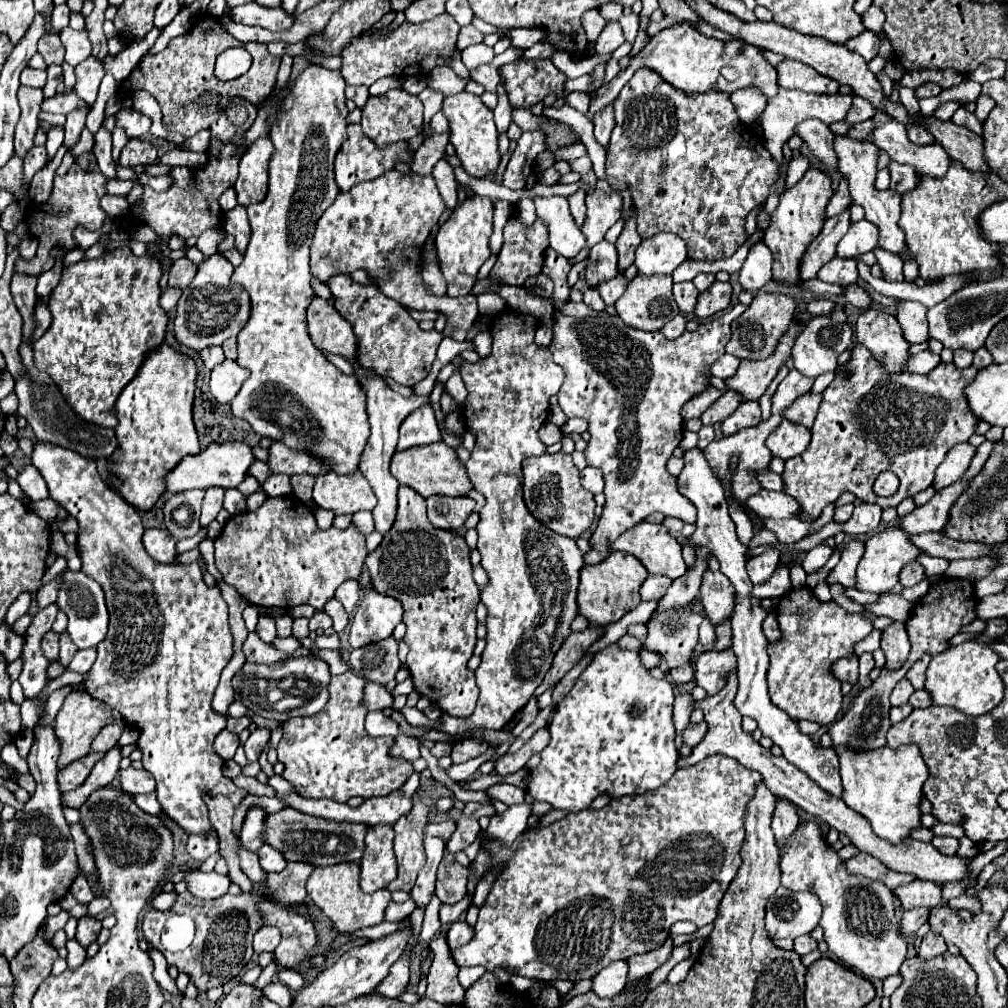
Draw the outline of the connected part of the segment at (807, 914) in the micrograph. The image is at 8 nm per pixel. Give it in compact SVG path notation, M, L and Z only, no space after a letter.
M779 887L767 901L765 927L769 937L799 937L811 933L821 919L823 907L815 893L795 893Z

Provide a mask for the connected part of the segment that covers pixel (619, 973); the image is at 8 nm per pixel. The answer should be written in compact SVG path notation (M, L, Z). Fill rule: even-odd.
M619 959L607 965L599 975L593 977L593 991L599 997L615 997L627 985L627 961Z

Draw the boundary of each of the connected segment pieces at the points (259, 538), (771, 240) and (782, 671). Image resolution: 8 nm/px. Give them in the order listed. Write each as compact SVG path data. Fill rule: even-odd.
M267 497L257 511L233 515L215 539L215 565L223 575L223 581L233 585L241 597L259 607L291 609L309 603L315 609L323 609L343 581L359 577L365 557L365 537L353 525L345 531L335 527L321 531L315 525L313 511L293 497Z
M813 167L803 175L803 179L793 189L787 189L781 195L779 207L777 207L775 215L771 217L771 223L763 235L763 243L775 255L773 281L793 285L793 287L801 283L801 259L807 253L807 247L813 243L813 239L821 233L821 229L827 221L825 209L827 209L831 195L833 195L831 179Z
M809 587L789 589L777 605L777 621L781 639L767 645L769 653L769 695L773 705L783 709L791 719L809 719L821 725L835 721L841 711L841 681L833 675L833 665L843 657L855 655L855 645L863 641L873 623L861 615L847 613L835 601L821 603Z

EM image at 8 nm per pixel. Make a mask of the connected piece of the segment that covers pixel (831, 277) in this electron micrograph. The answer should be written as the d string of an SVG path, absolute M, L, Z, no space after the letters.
M835 257L827 265L823 265L817 273L817 277L825 283L835 283L835 285L849 285L855 283L859 273L857 273L857 261L855 259L841 259Z

